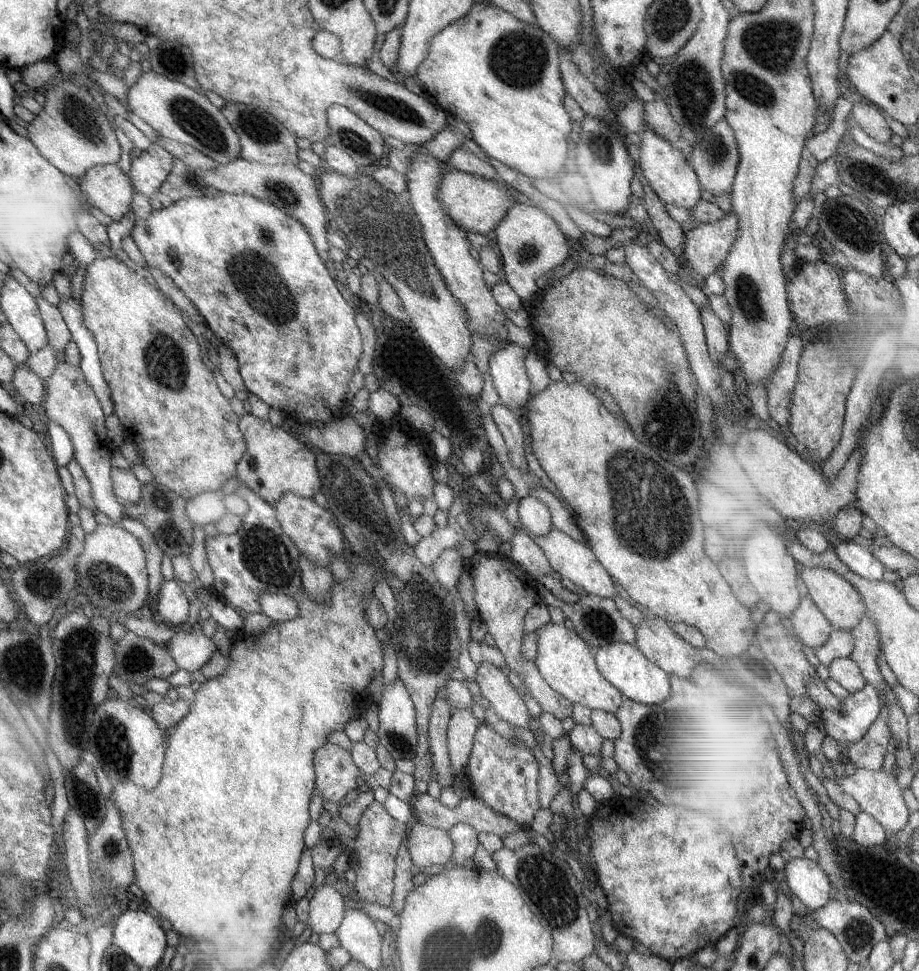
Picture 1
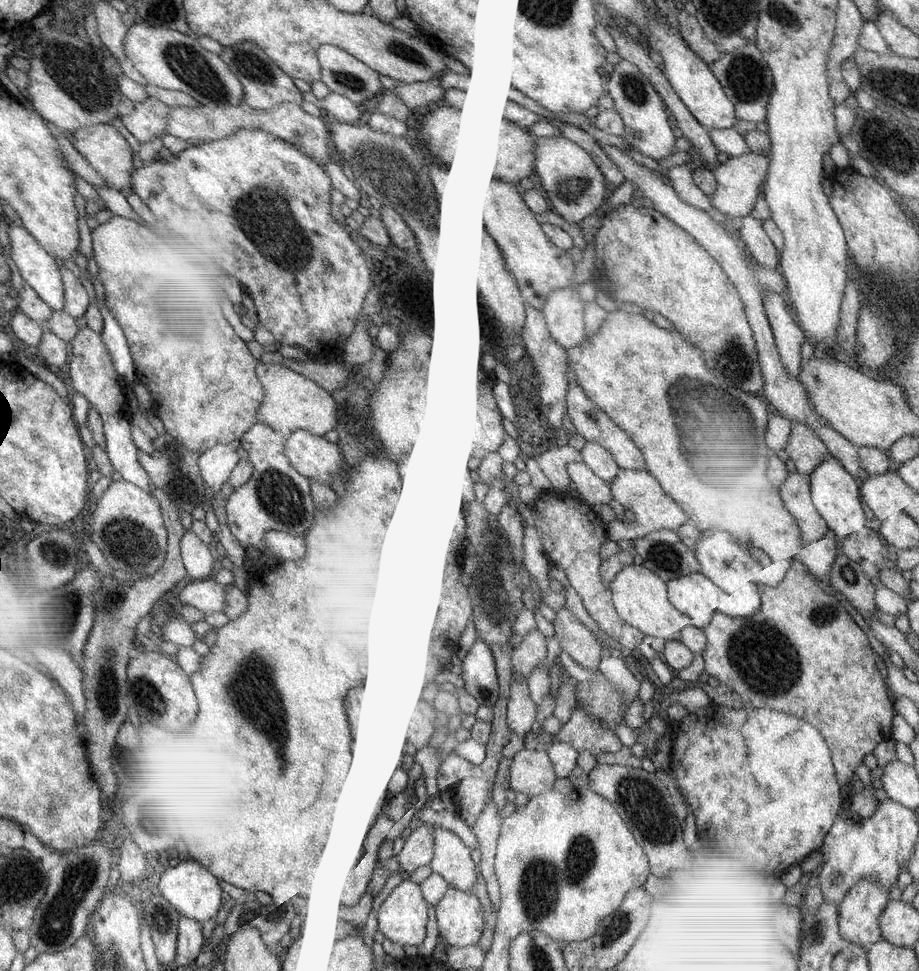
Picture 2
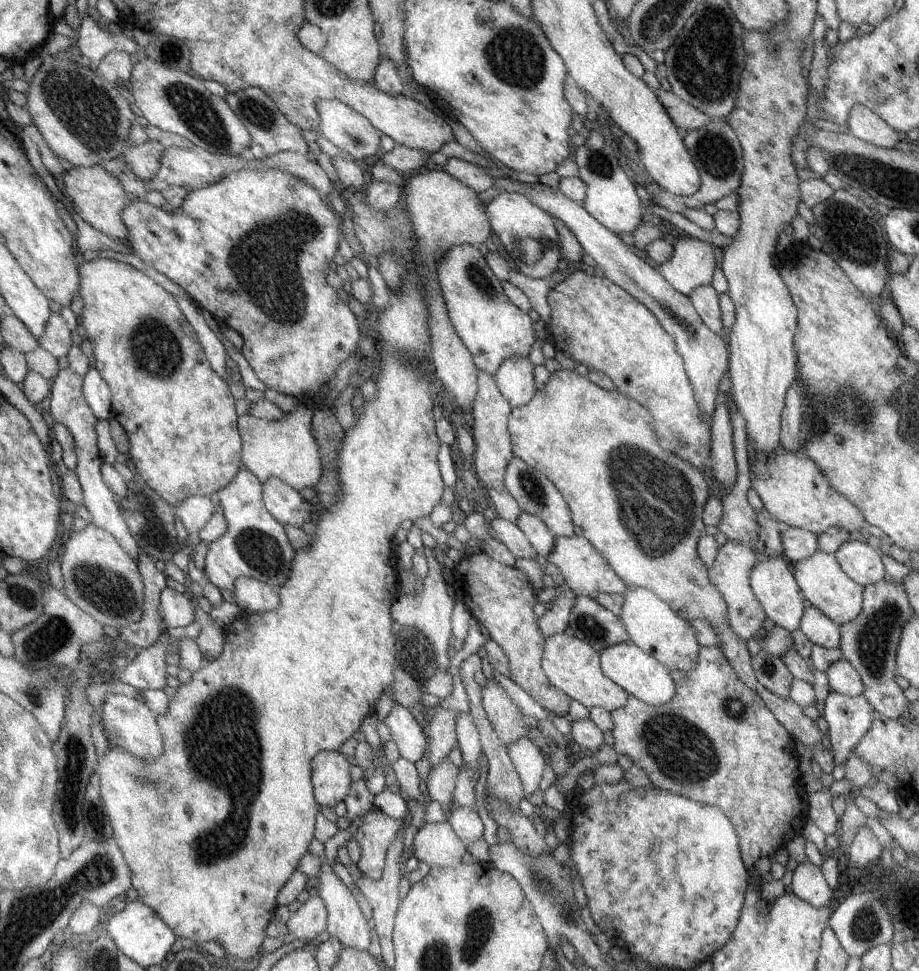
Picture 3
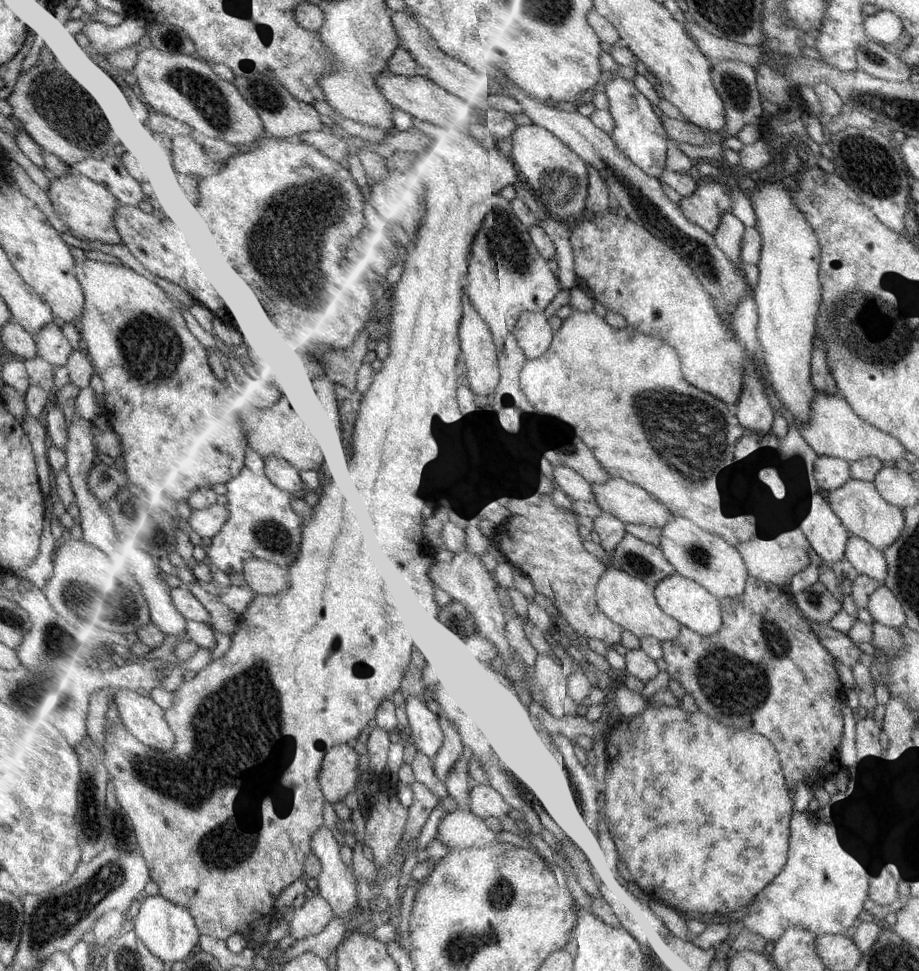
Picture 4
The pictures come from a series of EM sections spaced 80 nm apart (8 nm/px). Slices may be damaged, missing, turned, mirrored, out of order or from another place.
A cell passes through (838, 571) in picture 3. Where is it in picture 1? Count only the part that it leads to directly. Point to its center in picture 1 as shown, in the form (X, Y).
(842, 605)

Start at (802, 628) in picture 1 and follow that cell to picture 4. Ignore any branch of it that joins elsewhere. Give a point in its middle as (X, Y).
(868, 562)

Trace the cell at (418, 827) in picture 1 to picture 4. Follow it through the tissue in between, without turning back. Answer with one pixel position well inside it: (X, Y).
(459, 828)

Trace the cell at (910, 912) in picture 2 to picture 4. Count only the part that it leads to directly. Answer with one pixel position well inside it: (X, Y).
(839, 954)

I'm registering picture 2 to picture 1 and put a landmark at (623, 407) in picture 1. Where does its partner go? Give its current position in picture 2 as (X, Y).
(681, 338)

